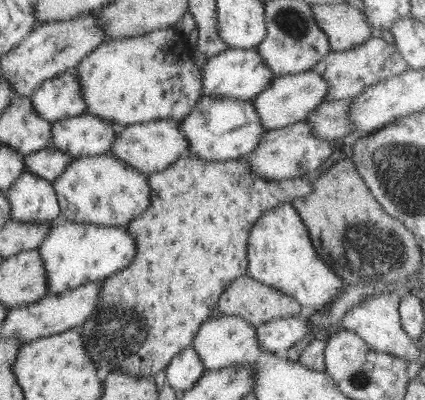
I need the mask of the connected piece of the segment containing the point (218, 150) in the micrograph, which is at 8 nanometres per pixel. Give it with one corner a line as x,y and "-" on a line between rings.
201,96
191,113
181,120
179,128
183,136
187,136
187,153
209,162
245,157
257,148
261,135
265,134
265,126
253,108
253,99
237,100
227,96

